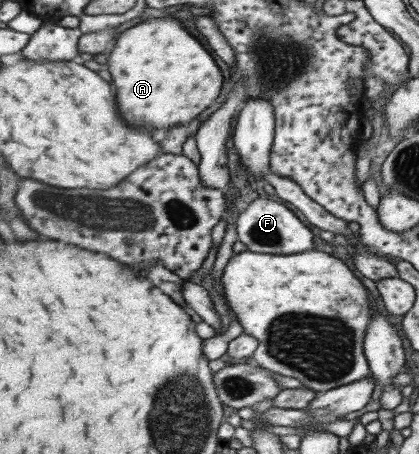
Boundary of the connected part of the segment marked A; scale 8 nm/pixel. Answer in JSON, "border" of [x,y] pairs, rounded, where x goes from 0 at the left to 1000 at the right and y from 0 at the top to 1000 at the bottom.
{"border":[[[360,35],[291,68],[248,148],[267,167],[267,189],[277,189],[291,260],[325,278],[406,282],[444,273],[501,233],[530,185],[501,119],[411,37]]]}

